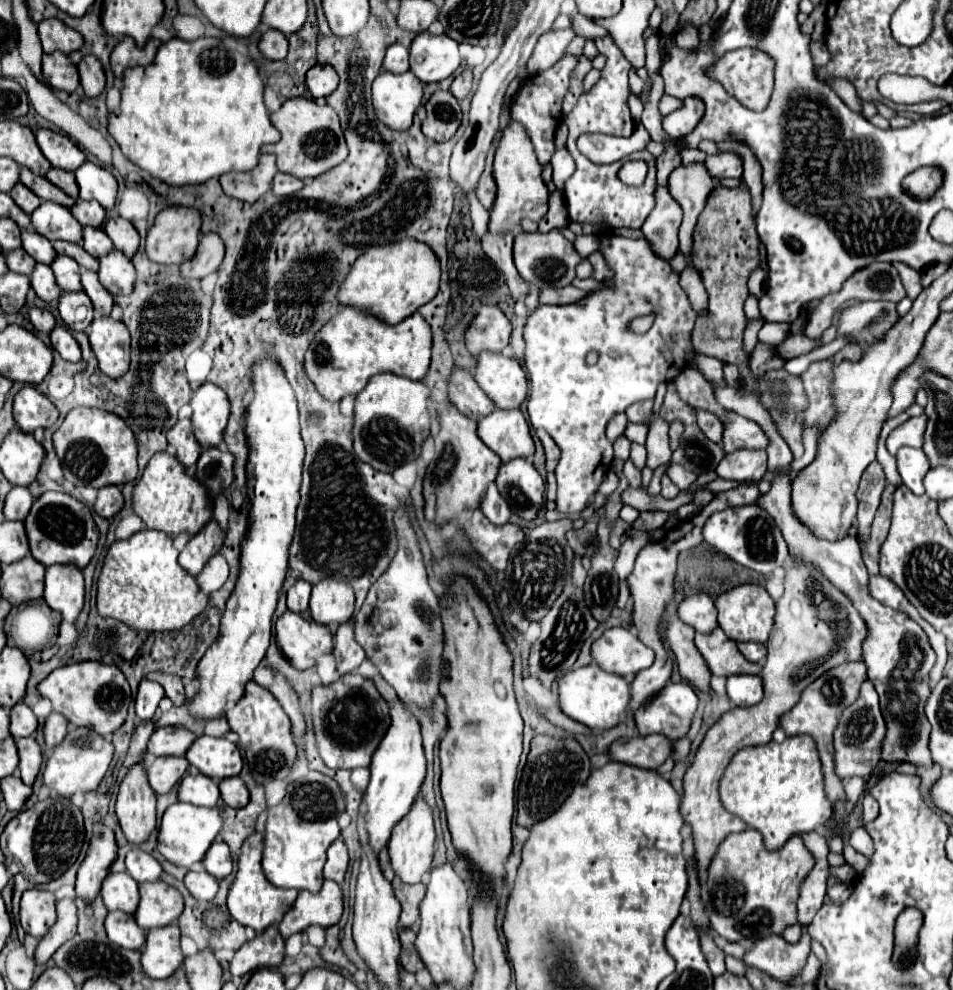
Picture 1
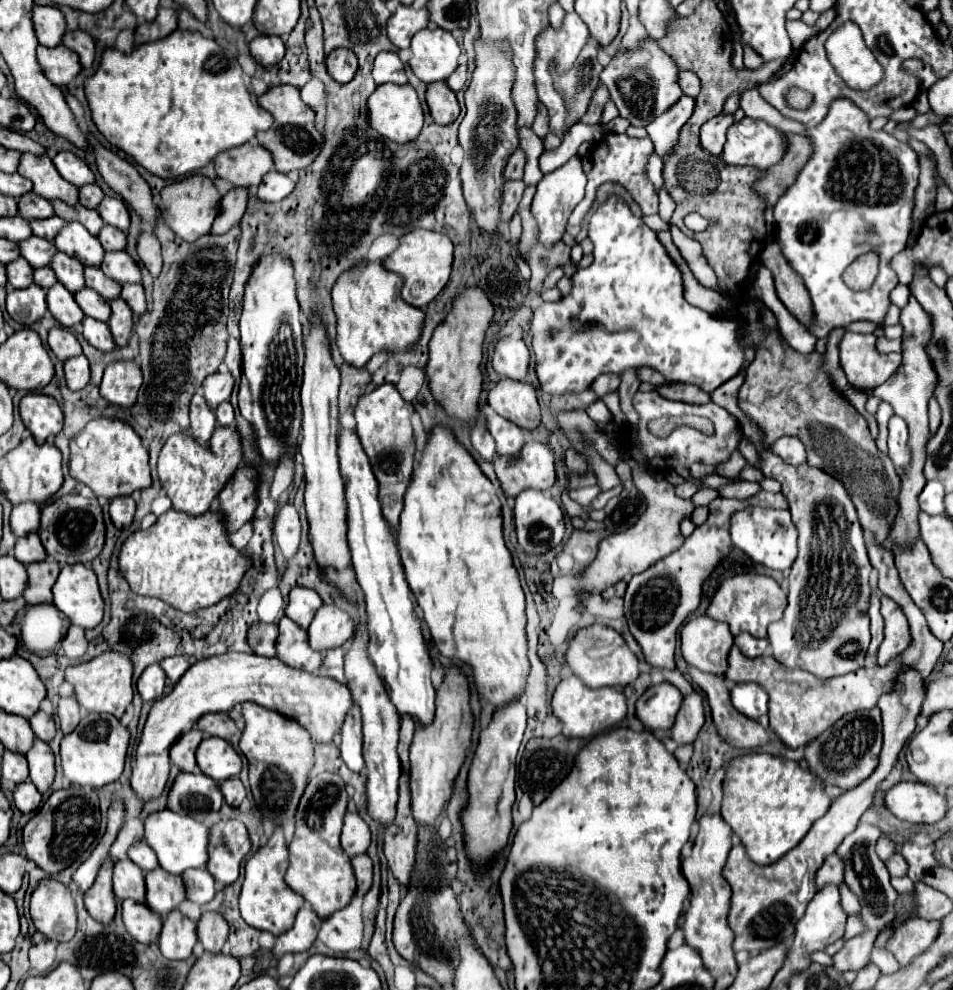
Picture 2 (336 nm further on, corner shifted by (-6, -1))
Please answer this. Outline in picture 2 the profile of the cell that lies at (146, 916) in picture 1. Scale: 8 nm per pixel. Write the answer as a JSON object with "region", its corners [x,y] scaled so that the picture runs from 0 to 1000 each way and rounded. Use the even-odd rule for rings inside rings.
{"region":[[[164,876],[153,882],[153,914],[168,924],[178,922],[195,908],[195,898],[189,884],[174,882]]]}

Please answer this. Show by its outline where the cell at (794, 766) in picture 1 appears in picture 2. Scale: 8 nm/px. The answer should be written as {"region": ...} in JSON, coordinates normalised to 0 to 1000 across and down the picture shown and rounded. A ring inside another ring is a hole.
{"region":[[[787,761],[787,763],[776,763],[770,765],[760,781],[758,787],[758,827],[766,833],[770,843],[776,845],[776,849],[783,856],[785,866],[795,872],[795,874],[808,874],[816,870],[821,864],[825,864],[829,858],[833,858],[842,845],[848,841],[852,831],[860,827],[869,815],[871,807],[865,801],[865,793],[860,787],[856,787],[854,781],[850,781],[844,773],[823,767],[823,765],[812,765],[806,761]]]}

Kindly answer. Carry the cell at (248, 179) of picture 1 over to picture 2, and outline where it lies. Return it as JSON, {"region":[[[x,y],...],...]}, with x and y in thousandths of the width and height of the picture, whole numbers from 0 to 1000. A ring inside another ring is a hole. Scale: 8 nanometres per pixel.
{"region":[[[256,144],[252,148],[239,151],[235,155],[229,155],[225,159],[225,167],[227,167],[227,177],[239,185],[243,185],[246,189],[271,189],[275,179],[285,171],[285,157],[283,153],[279,153],[275,146],[271,144]]]}

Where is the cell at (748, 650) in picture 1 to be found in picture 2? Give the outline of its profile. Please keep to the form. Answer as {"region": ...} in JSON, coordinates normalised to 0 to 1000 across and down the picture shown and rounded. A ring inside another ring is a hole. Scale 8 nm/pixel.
{"region":[[[776,639],[770,643],[770,652],[783,662],[783,664],[795,664],[806,658],[806,645],[793,645],[785,639]]]}

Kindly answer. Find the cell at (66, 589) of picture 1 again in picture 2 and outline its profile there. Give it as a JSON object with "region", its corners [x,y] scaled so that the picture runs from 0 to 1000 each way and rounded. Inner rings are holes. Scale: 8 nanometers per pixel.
{"region":[[[67,571],[57,589],[57,611],[86,635],[99,635],[109,623],[109,607],[101,579],[86,571]]]}

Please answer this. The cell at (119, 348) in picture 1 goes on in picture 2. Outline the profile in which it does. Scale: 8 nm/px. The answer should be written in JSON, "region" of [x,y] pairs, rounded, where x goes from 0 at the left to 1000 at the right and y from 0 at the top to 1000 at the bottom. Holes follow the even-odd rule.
{"region":[[[120,365],[111,371],[105,399],[126,411],[139,411],[149,389],[149,377],[143,365]]]}

